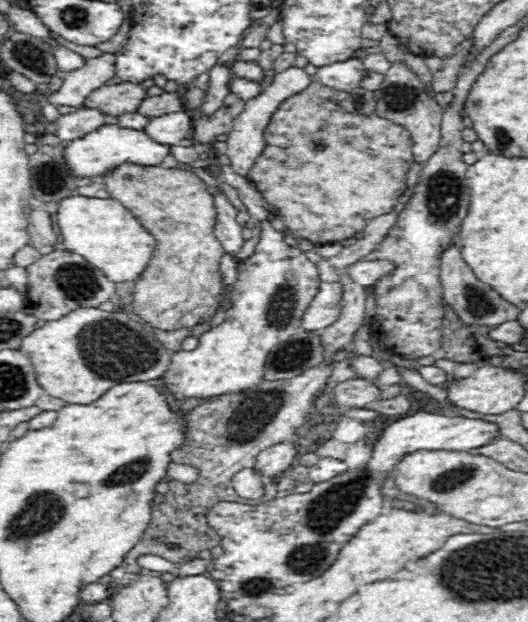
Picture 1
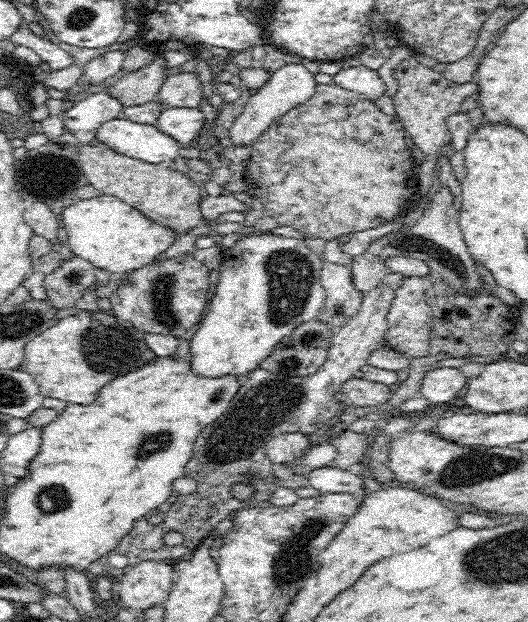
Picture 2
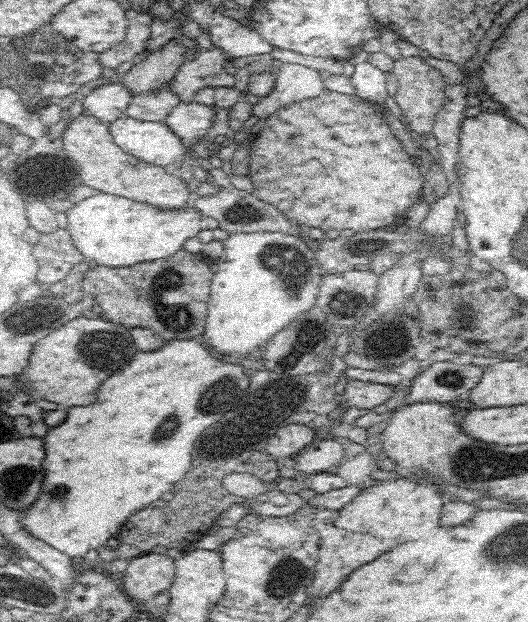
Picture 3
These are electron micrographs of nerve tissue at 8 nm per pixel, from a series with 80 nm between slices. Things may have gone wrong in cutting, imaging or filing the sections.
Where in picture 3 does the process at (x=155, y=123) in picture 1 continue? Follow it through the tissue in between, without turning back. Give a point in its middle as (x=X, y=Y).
(x=190, y=122)

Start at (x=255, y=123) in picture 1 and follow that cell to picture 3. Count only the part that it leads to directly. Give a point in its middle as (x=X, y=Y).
(x=293, y=84)

